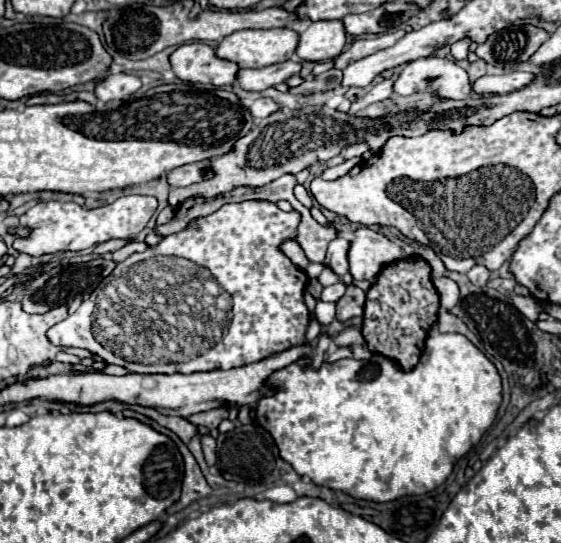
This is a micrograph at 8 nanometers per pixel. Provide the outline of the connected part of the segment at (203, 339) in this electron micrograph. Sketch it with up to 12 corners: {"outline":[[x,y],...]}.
{"outline":[[223,205],[47,331],[129,373],[299,345],[299,215]]}

